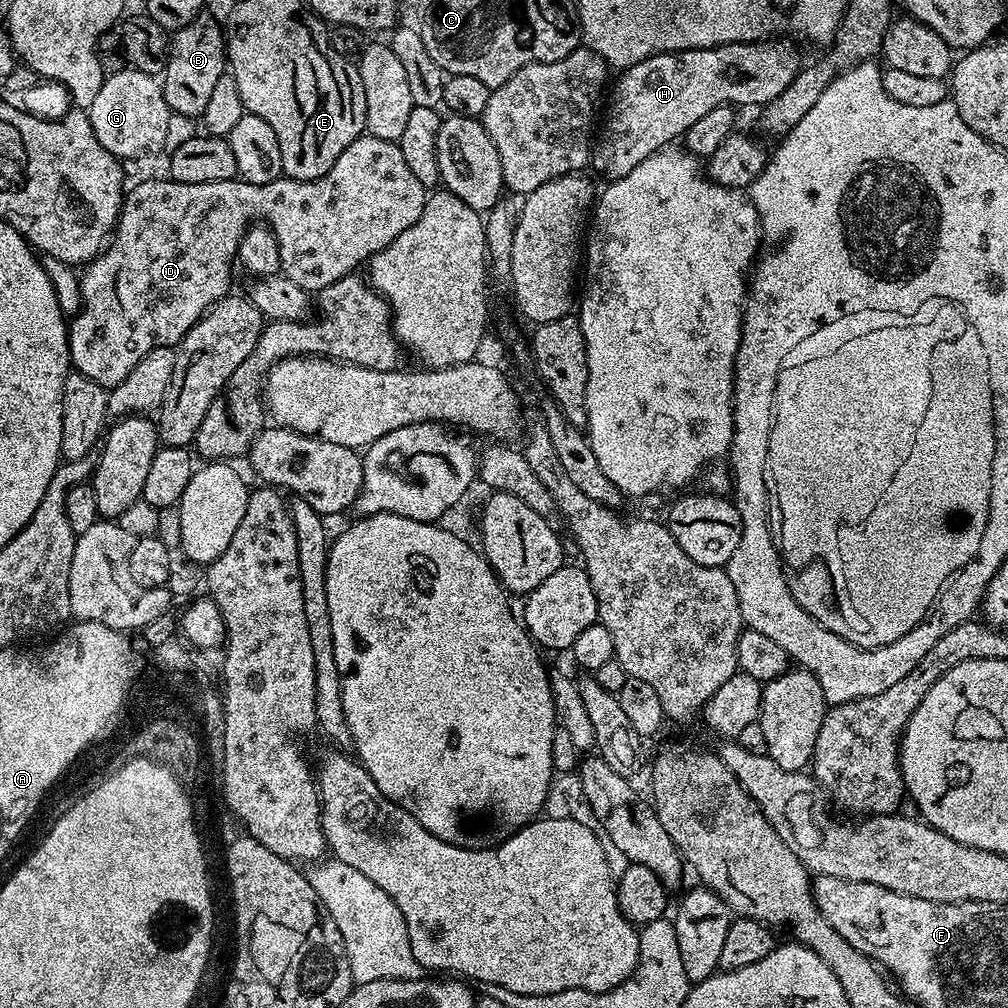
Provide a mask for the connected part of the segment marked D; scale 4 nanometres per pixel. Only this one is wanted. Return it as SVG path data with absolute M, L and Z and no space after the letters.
M367 134L359 136L342 158L334 162L332 169L317 180L281 178L269 184L247 184L239 178L201 184L183 184L171 178L144 180L125 195L116 231L104 251L80 276L82 307L71 317L68 326L71 367L110 390L126 379L150 350L179 345L204 313L229 295L232 260L234 264L240 239L257 222L267 224L278 238L280 272L298 282L309 294L318 294L344 276L353 275L360 263L371 261L402 230L414 226L422 214L425 199L426 190L414 178L410 166L406 166L399 143Z

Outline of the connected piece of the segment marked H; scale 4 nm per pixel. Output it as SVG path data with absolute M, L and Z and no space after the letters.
M782 40L660 52L623 69L612 92L604 129L599 129L592 149L591 171L605 176L605 181L617 180L630 174L638 162L646 162L646 158L679 141L710 110L723 104L754 108L768 104L790 86L802 67L795 48Z

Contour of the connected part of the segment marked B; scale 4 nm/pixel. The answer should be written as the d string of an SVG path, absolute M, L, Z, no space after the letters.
M197 18L171 33L168 45L168 61L162 73L162 85L168 107L175 115L203 117L206 106L210 102L210 94L214 94L214 86L218 86L218 78L226 75L226 36L212 20Z

